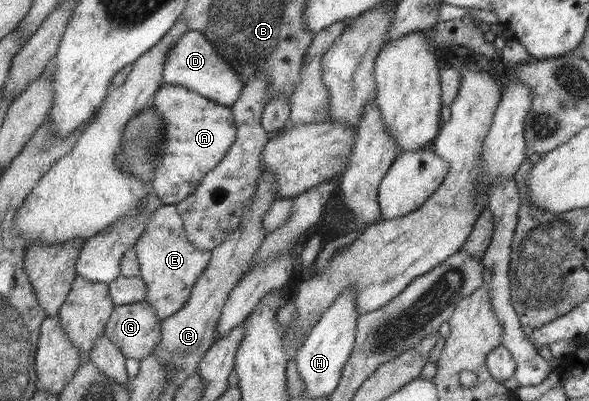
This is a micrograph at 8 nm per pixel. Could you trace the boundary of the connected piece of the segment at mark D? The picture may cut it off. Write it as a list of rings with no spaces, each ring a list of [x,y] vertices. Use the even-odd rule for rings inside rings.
[[[193,30],[181,34],[169,48],[165,56],[161,80],[162,84],[186,88],[212,103],[227,108],[237,100],[243,87],[235,69],[215,51],[215,47],[201,33]]]

